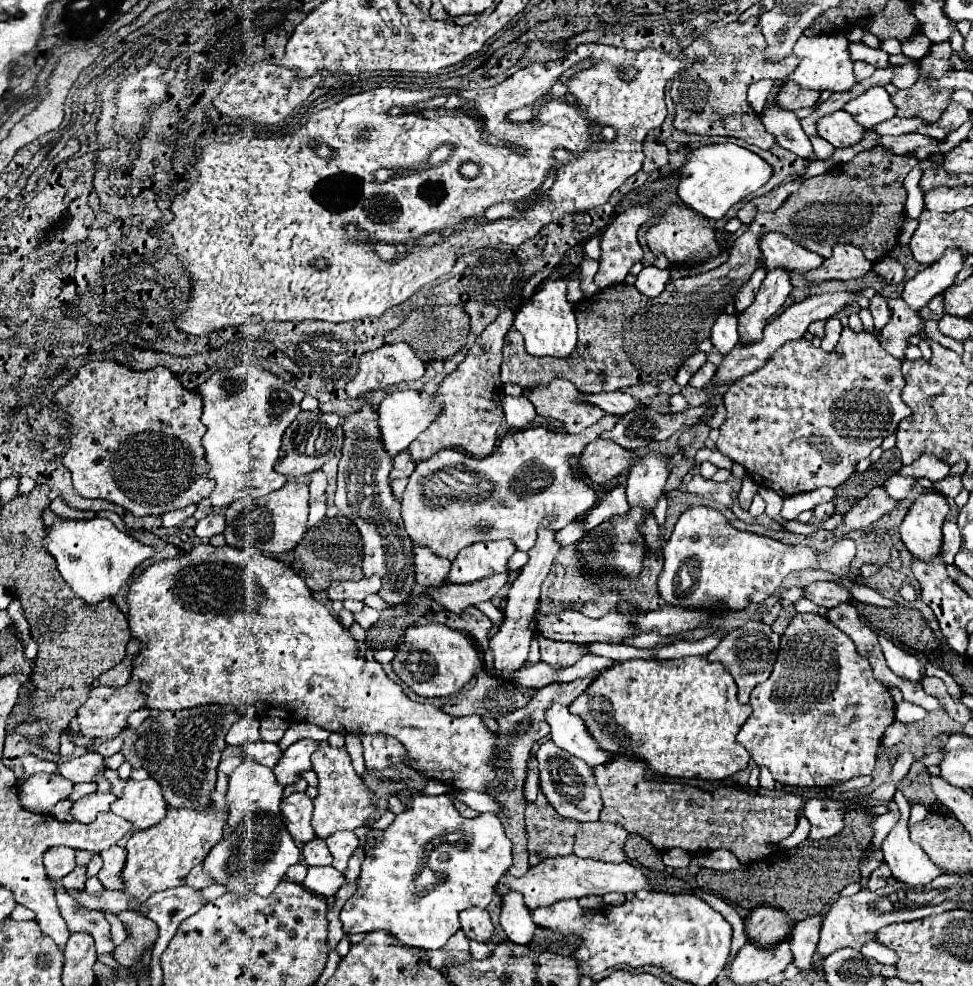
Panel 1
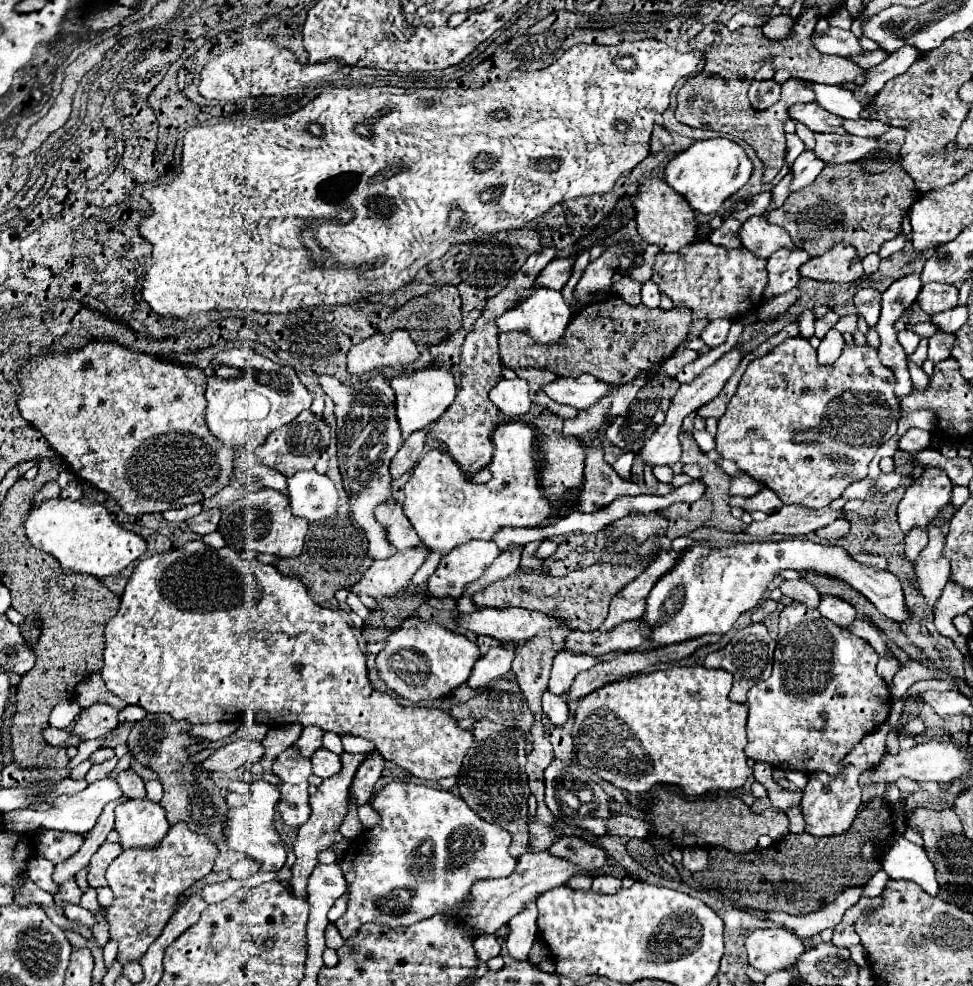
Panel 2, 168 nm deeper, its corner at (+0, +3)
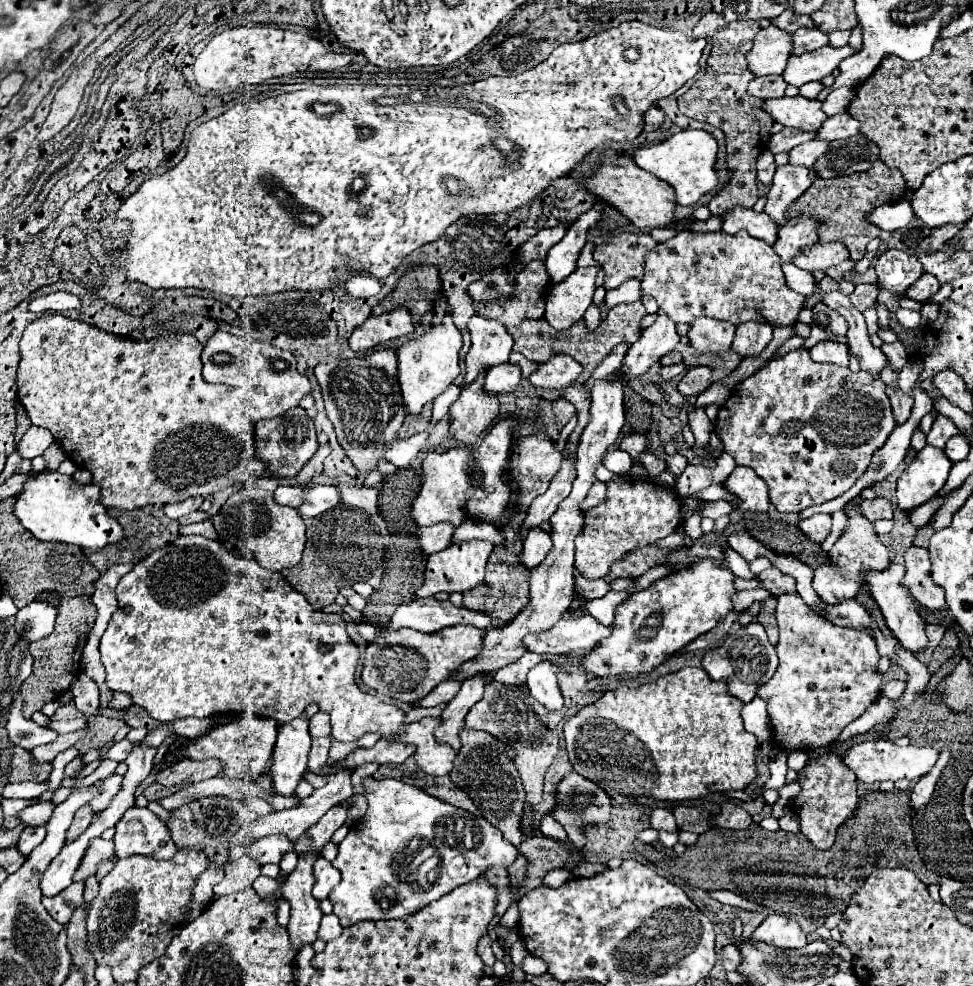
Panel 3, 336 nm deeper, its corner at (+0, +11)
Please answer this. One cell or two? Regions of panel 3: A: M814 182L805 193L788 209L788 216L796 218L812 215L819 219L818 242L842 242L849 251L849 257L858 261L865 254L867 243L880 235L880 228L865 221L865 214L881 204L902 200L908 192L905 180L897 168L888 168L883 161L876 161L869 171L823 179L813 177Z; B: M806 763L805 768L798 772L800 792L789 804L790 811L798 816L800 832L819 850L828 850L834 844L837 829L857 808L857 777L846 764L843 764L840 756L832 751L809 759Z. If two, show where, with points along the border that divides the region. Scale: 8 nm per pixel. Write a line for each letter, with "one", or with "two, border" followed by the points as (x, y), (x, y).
A: one
B: one

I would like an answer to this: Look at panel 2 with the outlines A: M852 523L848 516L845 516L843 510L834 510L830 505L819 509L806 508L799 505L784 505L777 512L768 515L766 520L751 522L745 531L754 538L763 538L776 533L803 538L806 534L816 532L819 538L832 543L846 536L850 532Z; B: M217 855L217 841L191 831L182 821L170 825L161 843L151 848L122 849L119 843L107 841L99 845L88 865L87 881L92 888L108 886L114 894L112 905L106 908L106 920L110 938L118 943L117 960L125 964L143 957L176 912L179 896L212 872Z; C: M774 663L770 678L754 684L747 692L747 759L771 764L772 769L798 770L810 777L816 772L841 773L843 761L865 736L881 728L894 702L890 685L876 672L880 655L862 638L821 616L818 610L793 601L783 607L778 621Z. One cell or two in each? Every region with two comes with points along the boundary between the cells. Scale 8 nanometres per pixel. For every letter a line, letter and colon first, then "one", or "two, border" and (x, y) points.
A: two, border (844, 516), (819, 527), (815, 531)
B: two, border (122, 849), (106, 868), (105, 878), (108, 885)
C: one

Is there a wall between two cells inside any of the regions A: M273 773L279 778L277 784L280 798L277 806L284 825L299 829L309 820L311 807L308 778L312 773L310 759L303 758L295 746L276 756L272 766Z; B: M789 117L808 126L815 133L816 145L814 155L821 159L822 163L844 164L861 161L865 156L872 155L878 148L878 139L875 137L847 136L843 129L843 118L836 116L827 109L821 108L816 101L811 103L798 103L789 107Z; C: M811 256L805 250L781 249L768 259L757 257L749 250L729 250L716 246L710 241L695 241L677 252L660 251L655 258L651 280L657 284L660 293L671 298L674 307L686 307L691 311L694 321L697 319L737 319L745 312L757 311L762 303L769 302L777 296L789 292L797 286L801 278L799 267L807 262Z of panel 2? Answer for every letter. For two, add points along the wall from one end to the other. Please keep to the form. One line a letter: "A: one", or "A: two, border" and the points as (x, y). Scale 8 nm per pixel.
A: one
B: two, border (815, 133), (830, 132), (833, 135), (846, 136)
C: two, border (767, 259), (765, 265), (767, 274), (762, 292), (762, 302)

